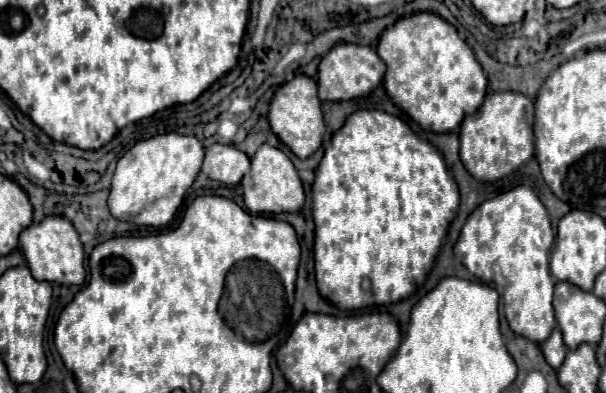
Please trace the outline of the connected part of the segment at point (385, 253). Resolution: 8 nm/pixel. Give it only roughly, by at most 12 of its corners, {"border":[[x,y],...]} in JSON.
{"border":[[384,110],[312,186],[316,284],[408,298],[458,212],[436,146]]}

